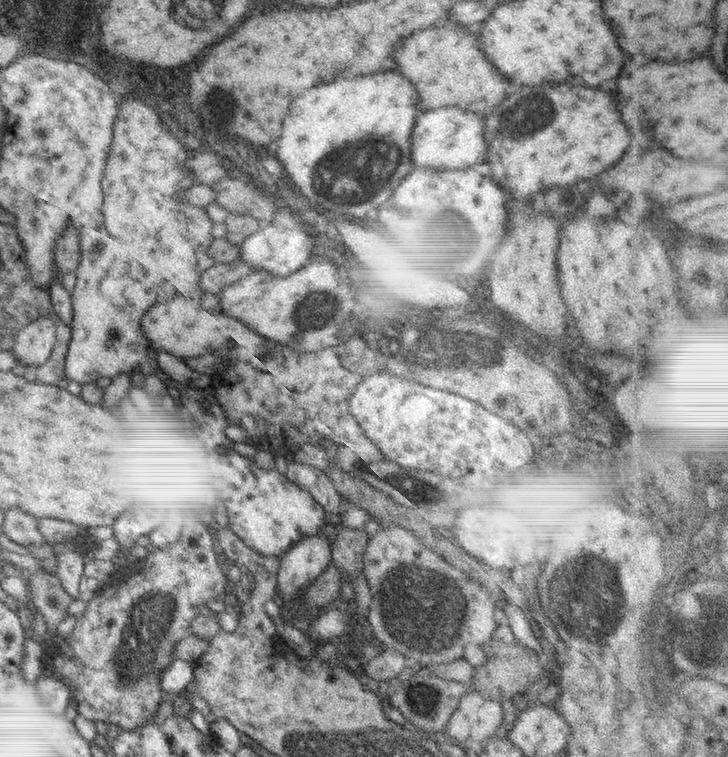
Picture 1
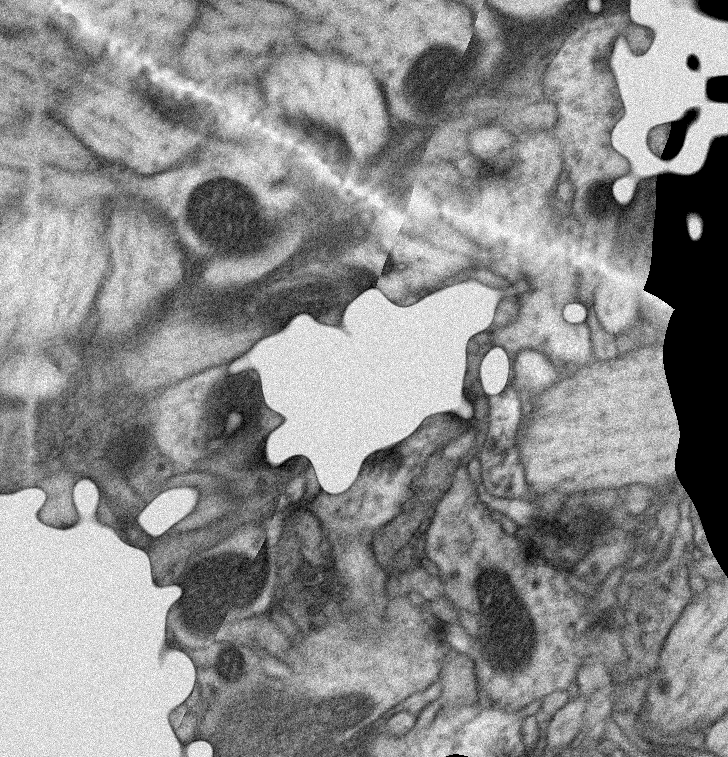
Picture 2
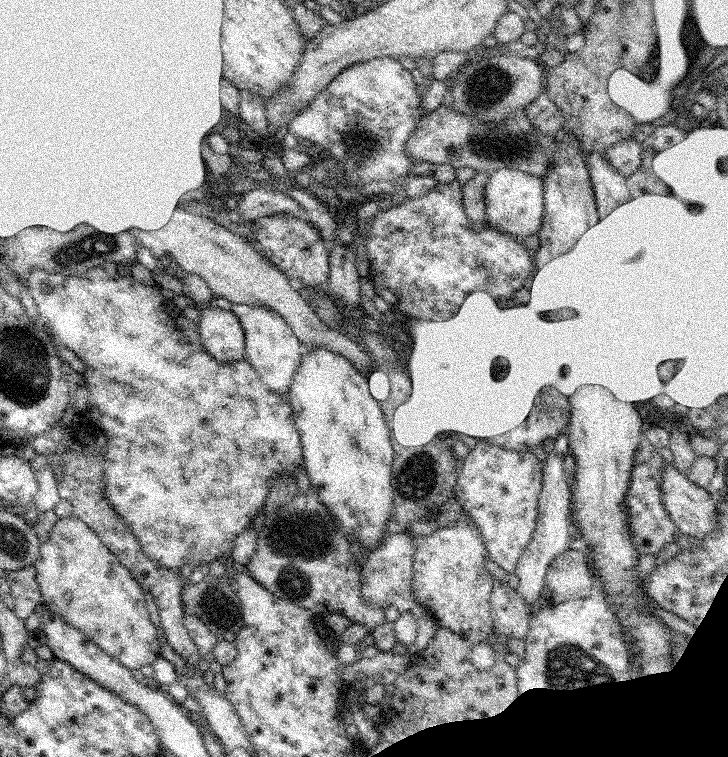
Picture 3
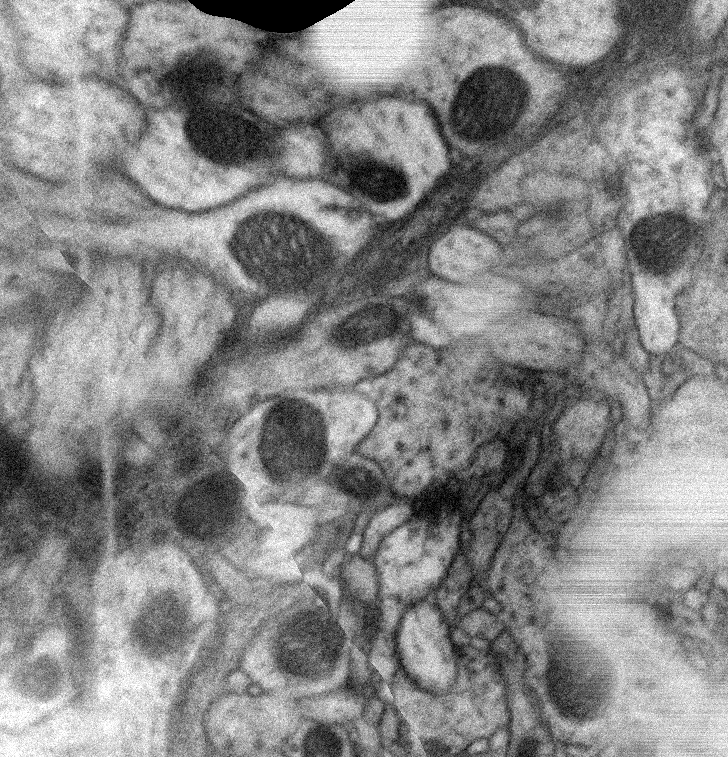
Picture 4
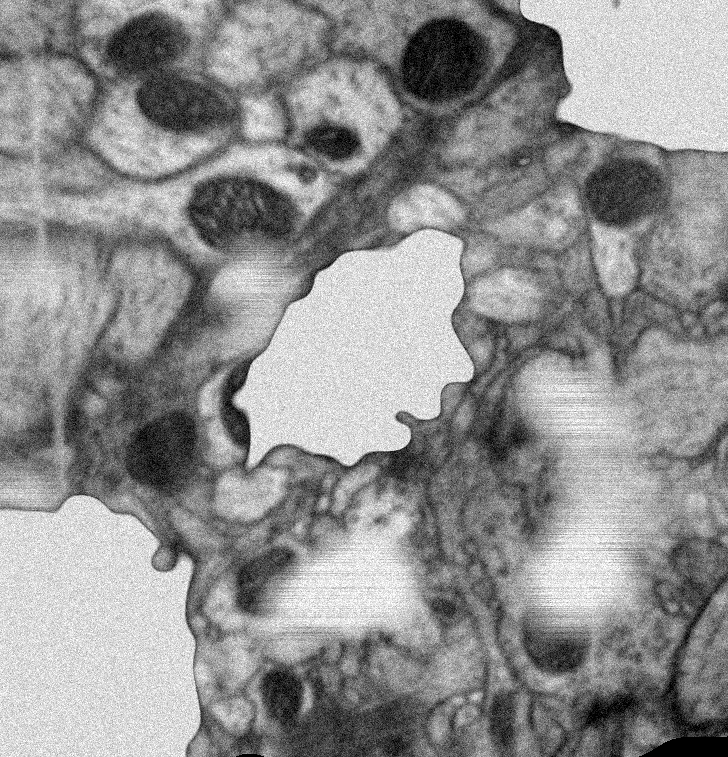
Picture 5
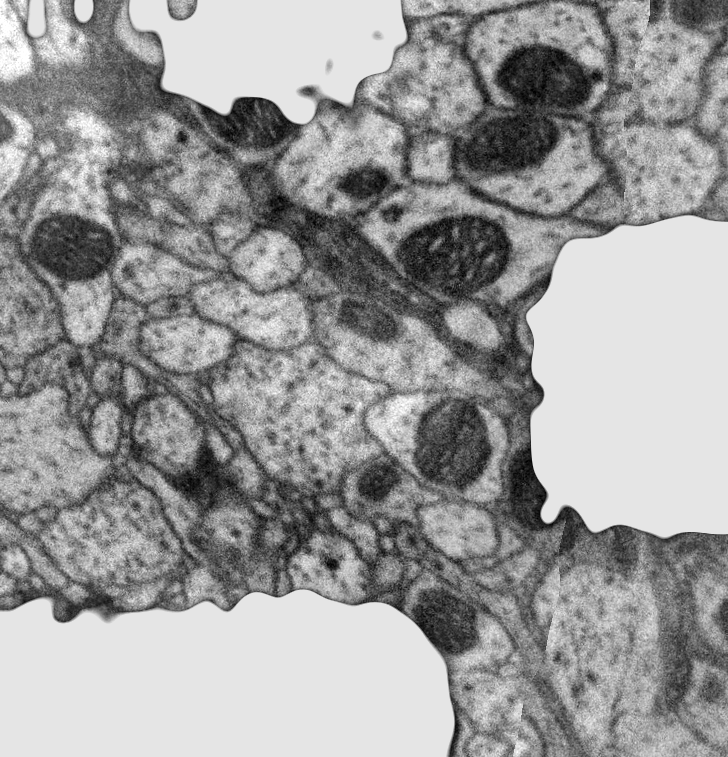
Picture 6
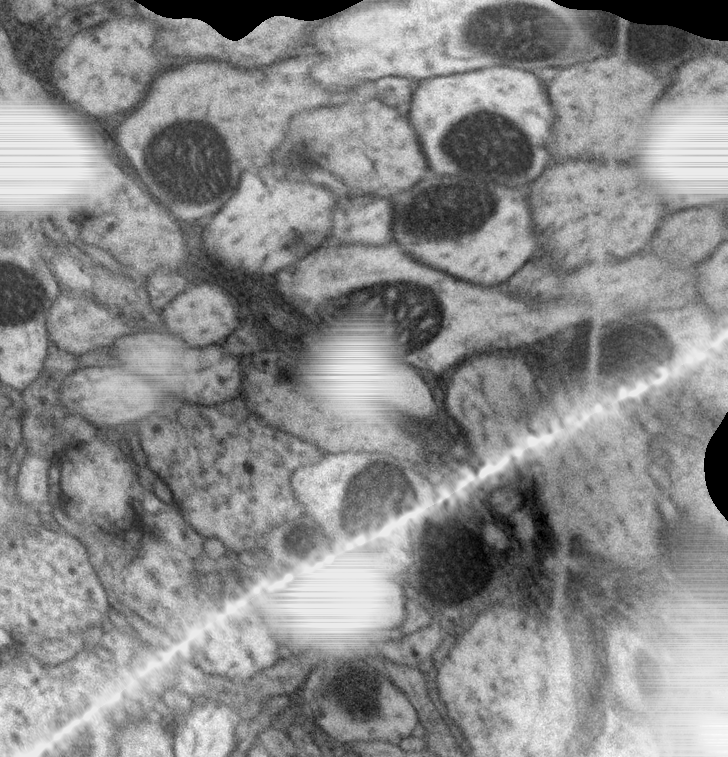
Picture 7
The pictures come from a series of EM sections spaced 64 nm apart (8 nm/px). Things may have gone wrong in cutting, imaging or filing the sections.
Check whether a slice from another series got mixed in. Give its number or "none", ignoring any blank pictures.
3

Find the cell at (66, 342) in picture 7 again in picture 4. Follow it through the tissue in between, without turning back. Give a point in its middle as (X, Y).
(596, 268)

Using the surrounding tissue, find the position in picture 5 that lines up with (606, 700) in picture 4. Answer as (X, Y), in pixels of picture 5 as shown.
(580, 649)

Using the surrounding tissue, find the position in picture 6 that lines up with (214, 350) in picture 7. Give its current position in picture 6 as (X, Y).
(280, 296)

